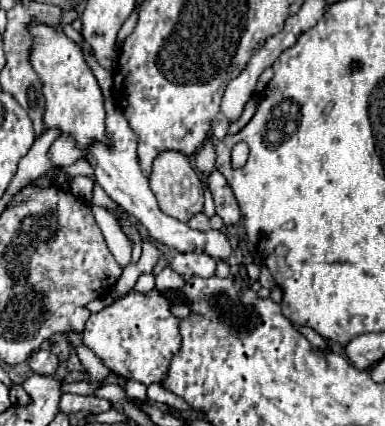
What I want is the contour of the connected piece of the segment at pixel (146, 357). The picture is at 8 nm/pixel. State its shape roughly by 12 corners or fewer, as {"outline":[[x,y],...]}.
{"outline":[[155,288],[89,316],[83,342],[117,376],[161,384],[181,318]]}

